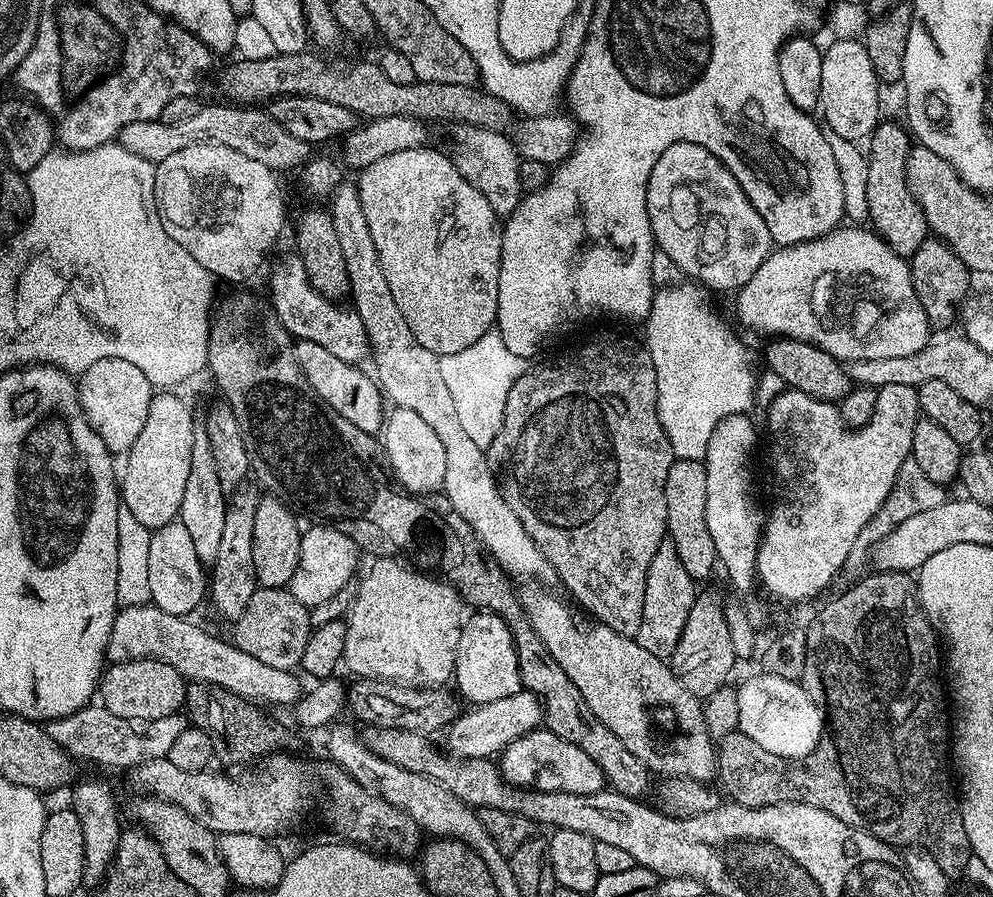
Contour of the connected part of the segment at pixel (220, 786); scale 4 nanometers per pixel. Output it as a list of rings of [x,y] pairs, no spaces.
[[[273,754],[247,770],[237,771],[240,772],[237,776],[223,776],[213,770],[178,770],[174,762],[154,758],[131,769],[130,776],[137,793],[157,796],[166,802],[174,802],[174,806],[182,806],[186,814],[194,814],[202,826],[217,834],[237,832],[276,838],[279,832],[294,827],[300,816],[317,812],[321,822],[333,828],[341,841],[396,858],[412,858],[421,851],[419,825],[398,806],[360,786],[344,768],[328,758],[295,760],[284,755]]]

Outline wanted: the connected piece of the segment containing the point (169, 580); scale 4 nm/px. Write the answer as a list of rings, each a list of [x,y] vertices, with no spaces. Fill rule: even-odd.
[[[179,522],[164,525],[153,531],[150,538],[150,559],[146,565],[150,577],[151,603],[166,610],[166,614],[187,617],[206,600],[206,565],[194,551],[194,541],[186,526]]]

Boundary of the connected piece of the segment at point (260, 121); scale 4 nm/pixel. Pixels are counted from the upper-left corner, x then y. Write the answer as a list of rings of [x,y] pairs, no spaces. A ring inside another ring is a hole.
[[[232,102],[224,104],[205,103],[191,118],[182,122],[167,124],[159,120],[132,122],[120,132],[118,142],[130,154],[138,154],[138,158],[146,158],[159,162],[170,158],[170,154],[178,154],[178,150],[186,150],[195,144],[213,144],[226,146],[230,150],[238,150],[238,154],[246,154],[246,158],[254,158],[254,162],[262,162],[262,166],[273,172],[283,173],[283,168],[299,169],[310,159],[310,146],[290,134],[275,120],[269,111],[258,106],[237,106]]]

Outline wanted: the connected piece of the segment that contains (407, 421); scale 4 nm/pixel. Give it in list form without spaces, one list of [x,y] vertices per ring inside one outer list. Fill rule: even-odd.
[[[393,407],[387,413],[386,423],[382,429],[382,443],[384,453],[388,455],[388,467],[392,470],[395,483],[401,484],[413,494],[436,494],[443,489],[446,478],[446,449],[442,447],[438,434],[434,434],[433,428],[414,410]]]

